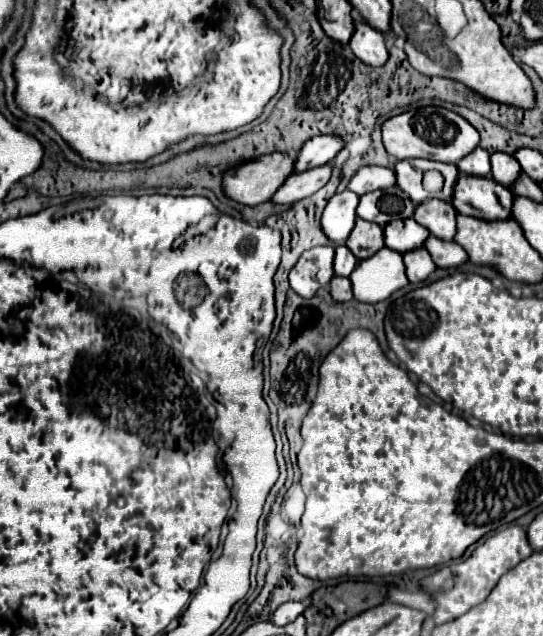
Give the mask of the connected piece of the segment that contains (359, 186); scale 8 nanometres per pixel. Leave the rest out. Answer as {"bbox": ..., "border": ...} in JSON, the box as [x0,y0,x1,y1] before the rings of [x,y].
{"bbox":[348,167,396,195],"border":[[[362,167],[350,181],[348,189],[364,195],[376,189],[384,189],[384,187],[392,187],[396,185],[396,173],[388,167]]]}

